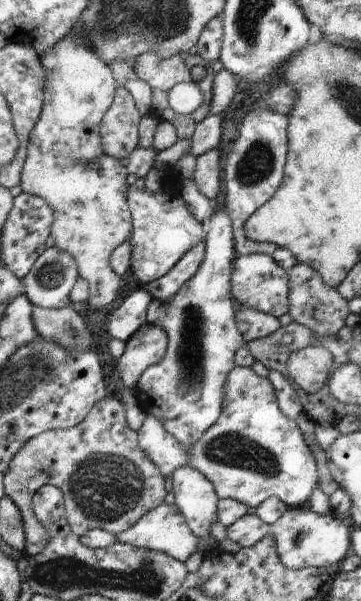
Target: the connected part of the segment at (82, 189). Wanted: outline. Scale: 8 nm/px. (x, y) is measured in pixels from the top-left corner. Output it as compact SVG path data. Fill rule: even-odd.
M83 30L70 31L60 42L49 48L47 54L39 57L45 70L43 107L39 121L30 134L27 158L21 170L21 190L23 193L43 198L53 210L50 235L55 239L55 247L71 254L76 262L79 277L88 282L90 295L87 303L91 308L113 304L119 296L121 278L109 266L113 250L130 240L132 217L126 202L128 185L127 170L115 158L105 155L99 136L99 124L105 112L113 104L116 86L110 66L87 46Z

